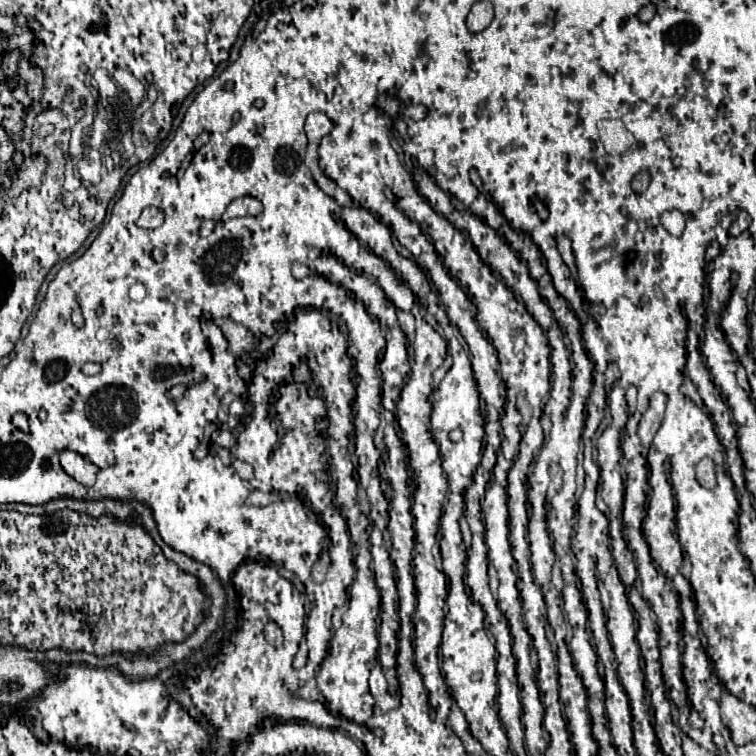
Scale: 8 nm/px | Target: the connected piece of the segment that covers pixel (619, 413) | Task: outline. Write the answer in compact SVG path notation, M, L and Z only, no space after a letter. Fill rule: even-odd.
M613 385L613 391L609 393L609 407L613 413L613 423L625 423L627 421L627 399L625 389L621 385Z

